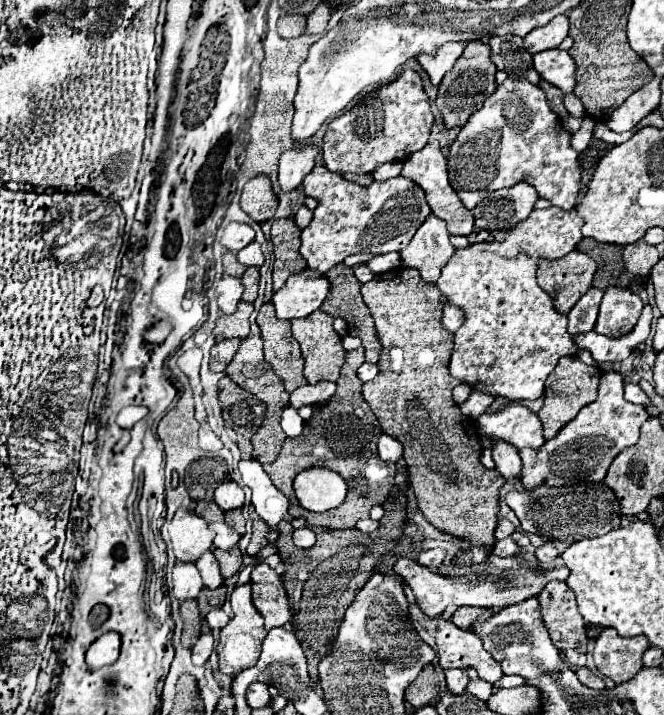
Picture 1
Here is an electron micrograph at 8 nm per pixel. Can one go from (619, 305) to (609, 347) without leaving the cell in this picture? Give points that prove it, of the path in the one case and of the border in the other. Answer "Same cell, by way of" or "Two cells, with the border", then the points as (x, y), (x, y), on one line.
Two cells, with the border (594, 331), (612, 338), (624, 336), (624, 334), (628, 334), (636, 326), (645, 306)

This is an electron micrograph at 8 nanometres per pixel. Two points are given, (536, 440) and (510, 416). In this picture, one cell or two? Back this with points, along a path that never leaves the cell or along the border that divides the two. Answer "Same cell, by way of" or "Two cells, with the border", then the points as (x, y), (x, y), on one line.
Same cell, by way of (523, 428)

